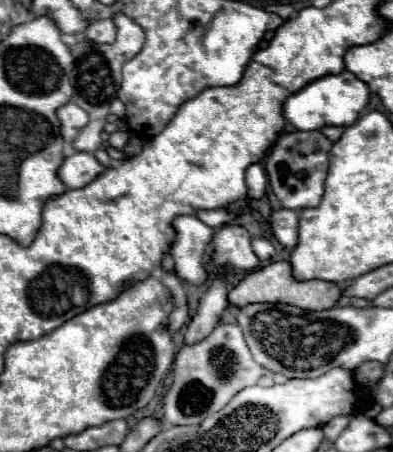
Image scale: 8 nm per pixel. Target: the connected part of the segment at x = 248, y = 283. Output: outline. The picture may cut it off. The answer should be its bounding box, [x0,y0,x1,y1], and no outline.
[229,262,343,310]

